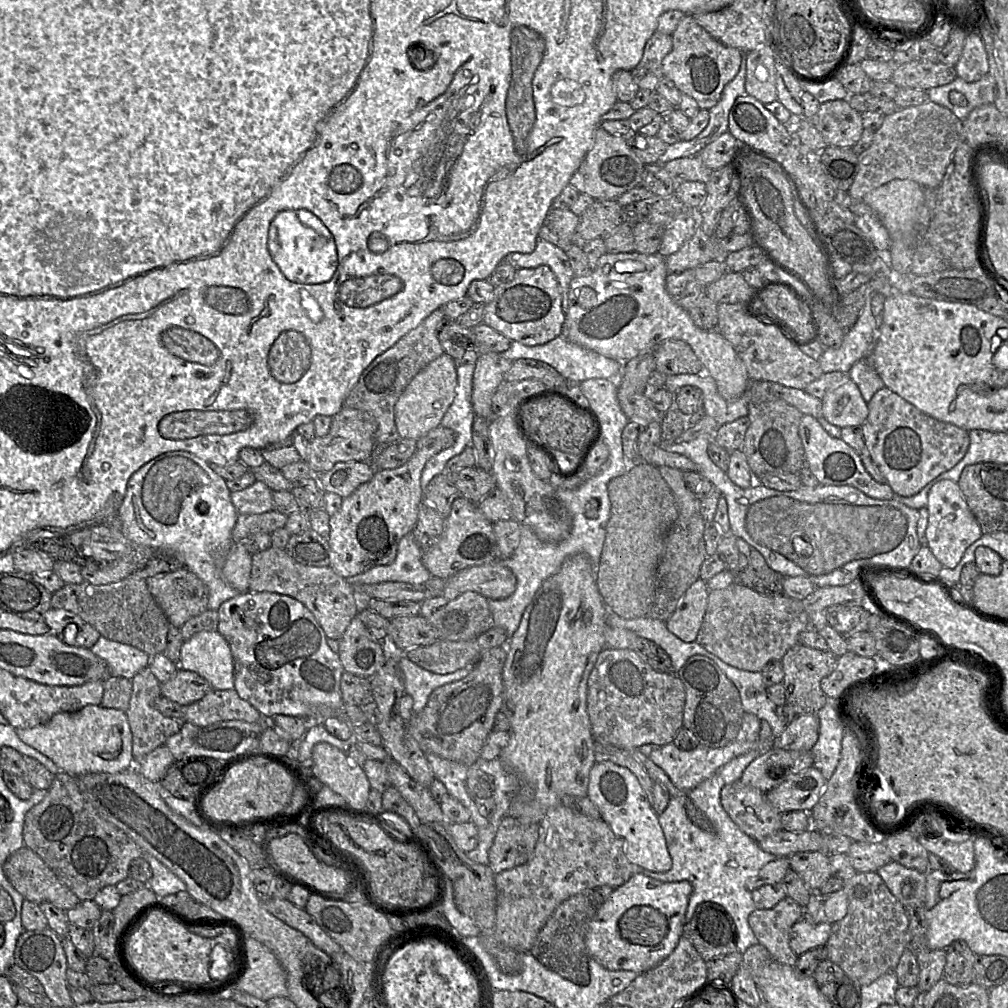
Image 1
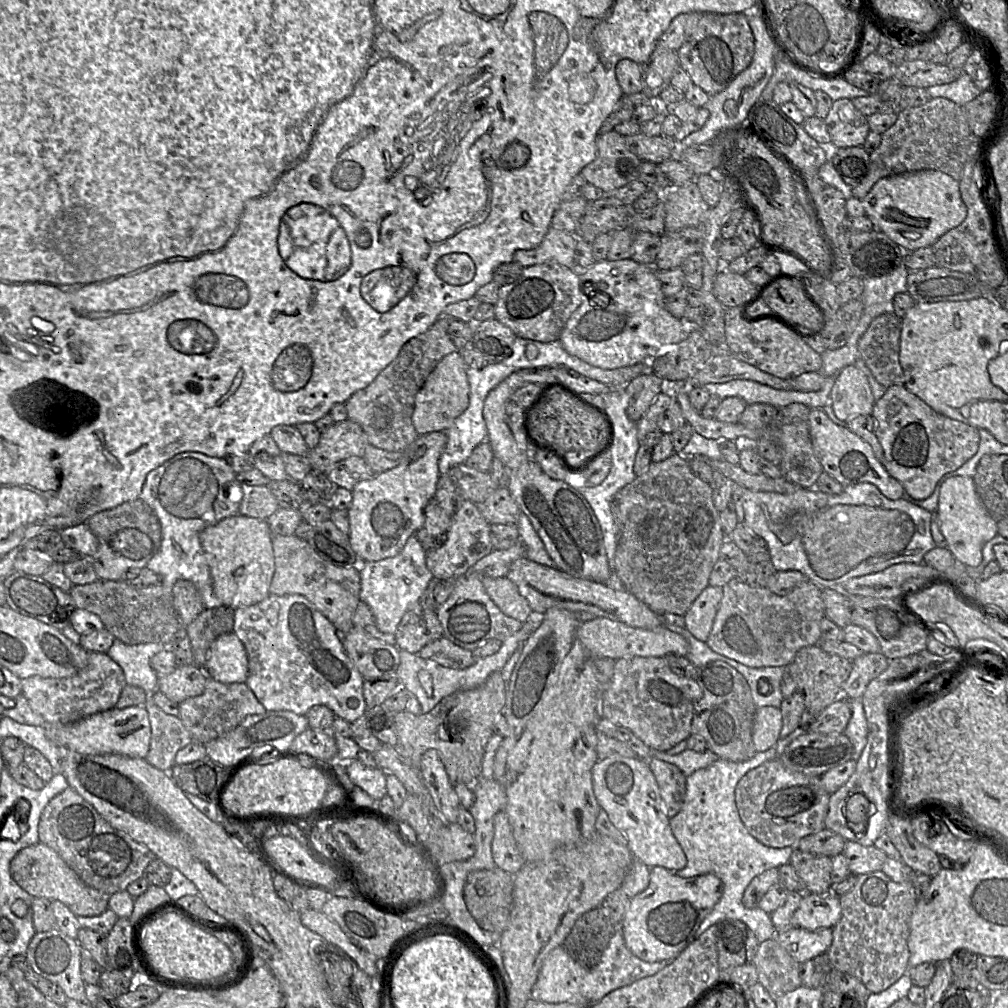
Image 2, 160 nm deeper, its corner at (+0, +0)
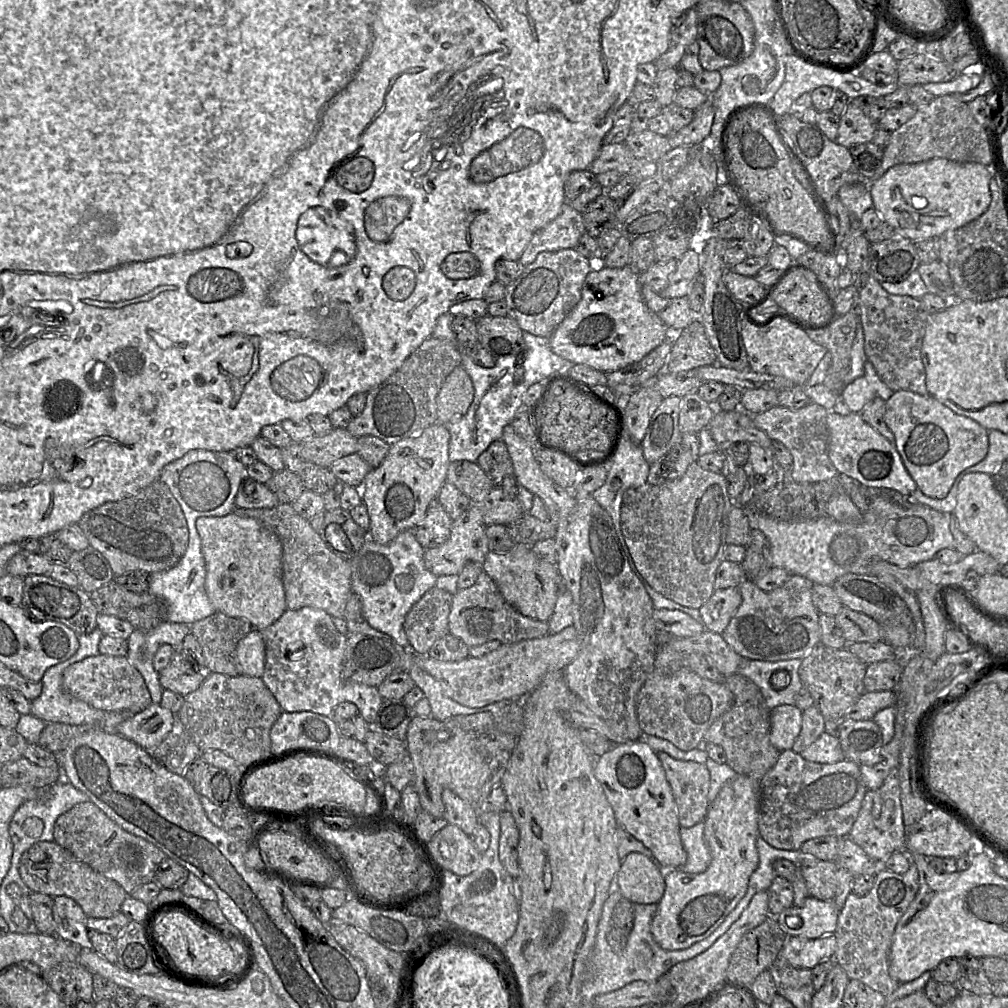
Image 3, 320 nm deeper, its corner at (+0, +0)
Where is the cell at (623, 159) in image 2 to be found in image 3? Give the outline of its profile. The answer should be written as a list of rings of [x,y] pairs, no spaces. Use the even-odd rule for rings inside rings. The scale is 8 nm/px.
[[[624,142],[604,144],[588,170],[595,175],[616,171],[624,176],[629,173],[634,159],[635,157]]]

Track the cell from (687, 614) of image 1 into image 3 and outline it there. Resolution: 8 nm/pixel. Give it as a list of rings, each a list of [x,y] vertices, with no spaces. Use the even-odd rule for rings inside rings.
[[[737,587],[717,589],[699,609],[706,630],[722,634],[742,602]]]

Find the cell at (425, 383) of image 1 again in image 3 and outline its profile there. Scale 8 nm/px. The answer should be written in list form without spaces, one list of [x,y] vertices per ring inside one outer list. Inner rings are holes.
[[[462,365],[445,378],[437,395],[437,422],[449,424],[464,415],[474,399],[474,385]]]

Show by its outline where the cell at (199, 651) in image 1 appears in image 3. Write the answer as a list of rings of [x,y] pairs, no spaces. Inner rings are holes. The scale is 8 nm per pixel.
[[[253,629],[237,645],[238,674],[261,677],[265,667],[265,643],[258,629]]]

